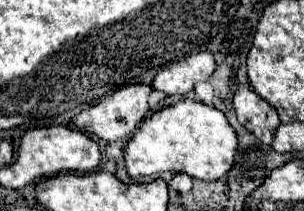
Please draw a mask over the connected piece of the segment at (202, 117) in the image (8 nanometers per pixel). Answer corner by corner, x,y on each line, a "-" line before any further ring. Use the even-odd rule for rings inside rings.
180,100
156,110
142,122
124,148
124,166
132,178
160,172
184,172
192,178
212,182
232,168
236,142
236,132
220,110
196,100

